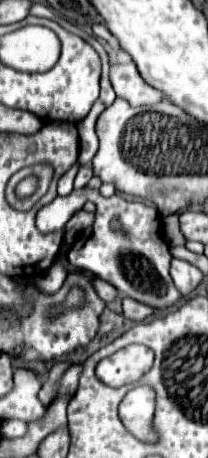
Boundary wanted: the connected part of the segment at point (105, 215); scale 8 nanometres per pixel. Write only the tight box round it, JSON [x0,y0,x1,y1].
[37,189,181,309]

